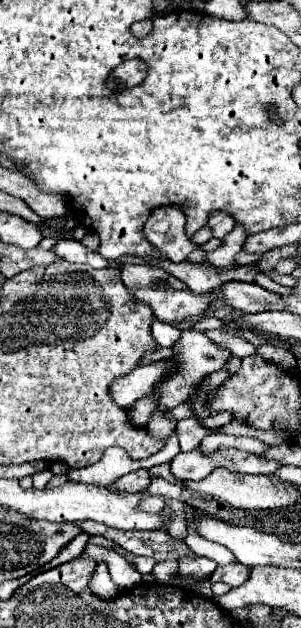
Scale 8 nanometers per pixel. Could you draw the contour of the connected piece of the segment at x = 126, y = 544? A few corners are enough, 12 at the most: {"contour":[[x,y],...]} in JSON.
{"contour":[[80,520],[86,534],[104,536],[134,554],[160,560],[194,556],[186,542],[162,530],[116,530]]}

